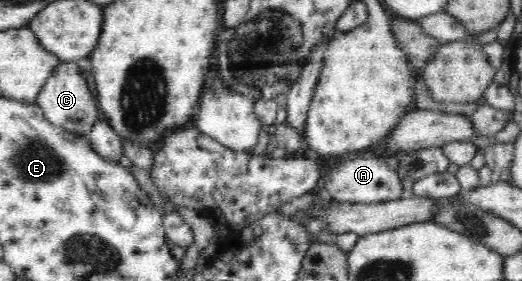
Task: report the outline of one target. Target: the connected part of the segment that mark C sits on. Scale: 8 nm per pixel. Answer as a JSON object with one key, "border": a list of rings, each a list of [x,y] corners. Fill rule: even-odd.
{"border":[[[73,62],[61,63],[56,68],[53,76],[50,76],[45,86],[41,88],[36,104],[40,106],[49,123],[67,130],[70,134],[87,136],[94,124],[102,120],[97,114],[96,101],[89,91],[87,81],[79,72],[79,67]]]}

